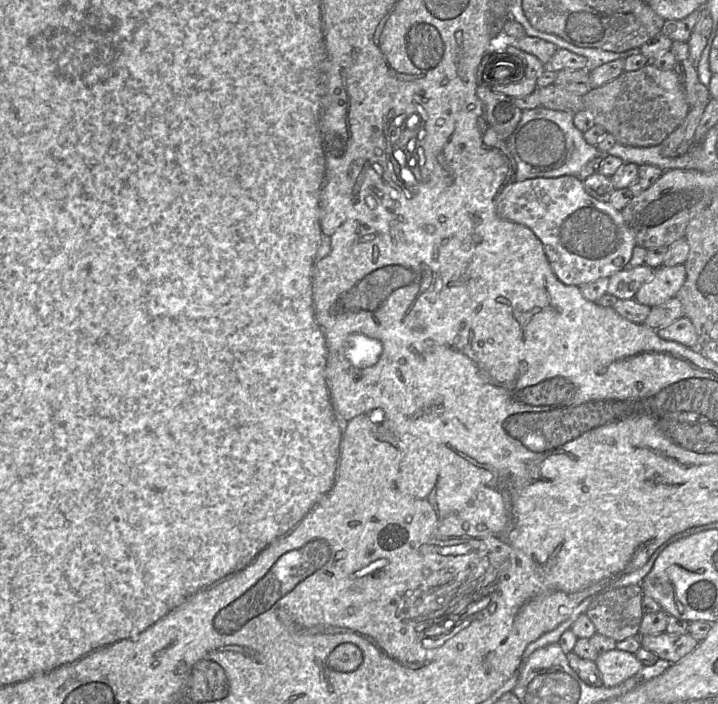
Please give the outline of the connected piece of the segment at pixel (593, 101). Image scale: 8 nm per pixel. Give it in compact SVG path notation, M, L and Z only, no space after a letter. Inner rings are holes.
M646 64L635 71L623 71L617 78L597 87L592 88L582 96L584 110L594 119L596 125L612 134L619 144L632 147L650 147L661 143L684 121L689 105L679 83L679 78L673 70L661 70Z

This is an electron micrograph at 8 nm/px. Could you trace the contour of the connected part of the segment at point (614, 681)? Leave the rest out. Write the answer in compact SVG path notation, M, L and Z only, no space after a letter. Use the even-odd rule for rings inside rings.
M618 649L599 654L595 663L601 673L603 686L609 688L621 684L644 666L633 653Z

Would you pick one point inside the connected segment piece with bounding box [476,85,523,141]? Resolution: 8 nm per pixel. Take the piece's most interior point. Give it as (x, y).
(502, 115)

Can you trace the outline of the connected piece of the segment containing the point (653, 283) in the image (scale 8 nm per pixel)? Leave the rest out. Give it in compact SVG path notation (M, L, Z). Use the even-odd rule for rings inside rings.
M685 265L661 266L654 271L653 277L639 288L634 299L650 307L660 306L674 298L685 281Z

